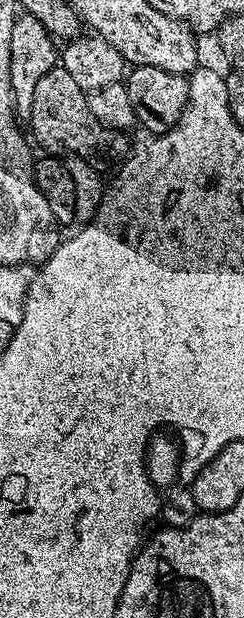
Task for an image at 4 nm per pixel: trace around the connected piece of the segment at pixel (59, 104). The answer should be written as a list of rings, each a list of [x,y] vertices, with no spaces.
[[[55,66],[48,70],[48,74],[36,82],[36,90],[31,96],[28,123],[32,140],[34,135],[33,143],[38,143],[43,153],[61,154],[66,158],[79,156],[81,160],[91,161],[98,166],[102,166],[105,160],[121,161],[128,152],[122,132],[102,125],[93,116],[92,111],[88,110],[86,95],[82,88],[76,86],[72,74],[68,74],[62,67]]]

